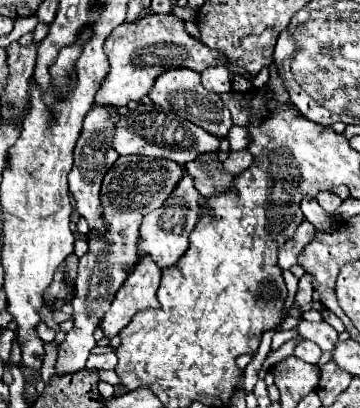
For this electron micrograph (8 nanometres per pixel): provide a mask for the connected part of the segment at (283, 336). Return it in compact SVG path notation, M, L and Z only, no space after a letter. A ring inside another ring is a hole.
M294 328L292 330L280 330L280 332L276 332L274 338L272 338L272 350L278 350L284 342L288 342L292 338L298 338L298 332Z

